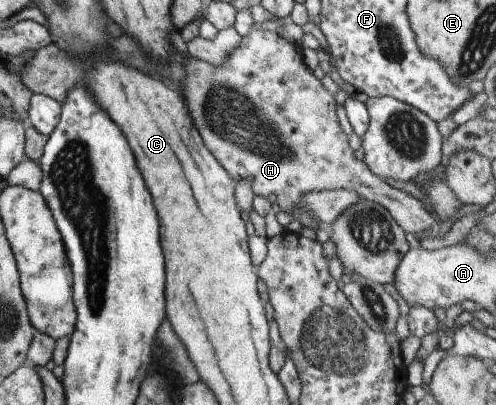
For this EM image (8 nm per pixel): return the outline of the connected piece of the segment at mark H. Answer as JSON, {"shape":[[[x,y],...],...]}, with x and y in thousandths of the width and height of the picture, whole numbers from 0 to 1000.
{"shape":[[[506,72],[494,89],[486,89],[482,111],[460,136],[446,163],[427,163],[417,153],[385,146],[369,151],[361,165],[361,141],[349,131],[345,160],[317,160],[300,141],[280,131],[276,111],[260,91],[236,91],[220,101],[228,126],[224,146],[240,151],[260,170],[280,170],[284,180],[317,180],[325,190],[341,190],[365,205],[373,230],[377,274],[397,314],[409,353],[417,358],[421,378],[446,402],[458,432],[470,447],[490,444],[506,454],[514,484],[550,481],[550,496],[567,519],[585,526],[601,543],[609,560],[635,570],[645,556],[601,506],[603,489],[619,474],[643,469],[704,469],[716,474],[724,489],[770,506],[794,536],[794,543],[819,575],[843,580],[847,570],[865,568],[881,546],[857,519],[851,501],[827,479],[774,452],[752,432],[740,410],[712,388],[712,370],[704,365],[702,338],[683,316],[675,289],[677,257],[667,232],[655,222],[647,202],[635,193],[631,178],[611,158],[603,114],[583,106],[558,79]]]}

